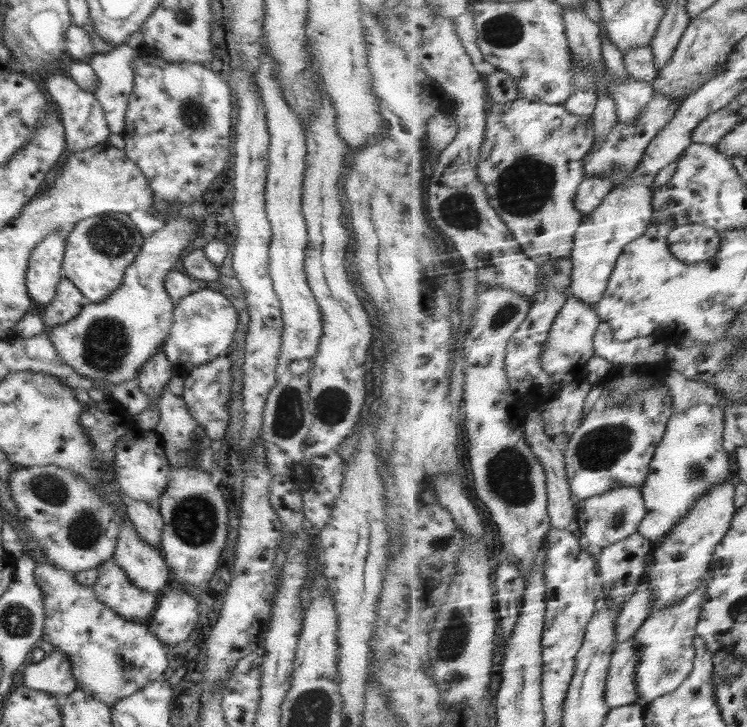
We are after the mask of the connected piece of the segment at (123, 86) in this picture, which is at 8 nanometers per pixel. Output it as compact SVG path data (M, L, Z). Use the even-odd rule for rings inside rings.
M122 44L110 52L95 53L88 59L88 64L94 69L98 77L98 86L94 96L103 108L111 134L121 134L125 131L125 114L133 91L133 60L135 60L135 56L139 56L138 50L130 48L127 44Z

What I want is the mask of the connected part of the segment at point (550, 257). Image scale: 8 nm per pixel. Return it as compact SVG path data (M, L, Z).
M524 98L513 101L512 103L492 104L487 110L487 113L487 135L481 150L479 174L481 175L481 181L485 182L494 208L498 211L498 214L502 215L506 224L514 232L514 236L522 244L526 255L529 255L532 259L536 259L537 265L541 268L546 267L550 263L556 263L560 259L570 257L575 248L578 230L580 230L580 226L586 220L586 214L583 214L577 208L576 198L578 193L581 192L581 184L588 178L585 169L585 158L596 143L597 130L595 129L595 115L580 116L579 114L570 112L564 104L551 105L550 103L536 102Z

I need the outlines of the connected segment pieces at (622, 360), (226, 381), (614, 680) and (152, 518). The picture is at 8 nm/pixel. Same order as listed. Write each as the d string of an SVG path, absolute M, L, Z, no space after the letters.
M602 322L594 336L596 356L606 358L614 365L666 362L668 351L668 344L655 336L643 336L627 341L616 340L614 329L608 322Z
M228 354L215 358L212 362L196 366L188 374L182 375L184 390L181 397L188 407L190 416L206 431L206 436L213 441L227 436L226 428L229 425L230 389L234 381L232 362Z
M633 636L620 644L613 654L606 693L606 702L610 709L628 706L639 700L637 668L641 661L640 645Z
M125 498L123 504L125 504L128 521L134 525L138 536L154 548L160 549L164 522L157 506L131 498Z

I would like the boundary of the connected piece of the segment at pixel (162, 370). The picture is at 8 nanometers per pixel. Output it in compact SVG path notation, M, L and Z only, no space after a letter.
M161 344L157 353L149 358L149 361L142 367L142 371L138 373L137 380L140 390L145 392L150 400L155 400L168 386L169 380L175 373L164 352L163 344Z

